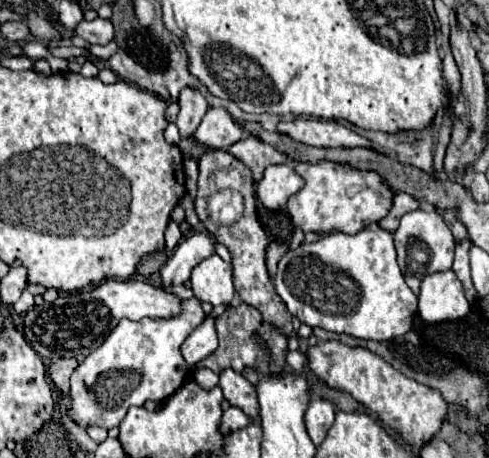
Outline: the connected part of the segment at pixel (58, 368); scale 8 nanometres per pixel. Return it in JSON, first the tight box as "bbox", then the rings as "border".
{"bbox":[51,359,79,391],"border":[[[55,359],[51,365],[51,379],[59,387],[59,391],[69,391],[69,377],[73,375],[75,367],[79,367],[77,359]]]}

